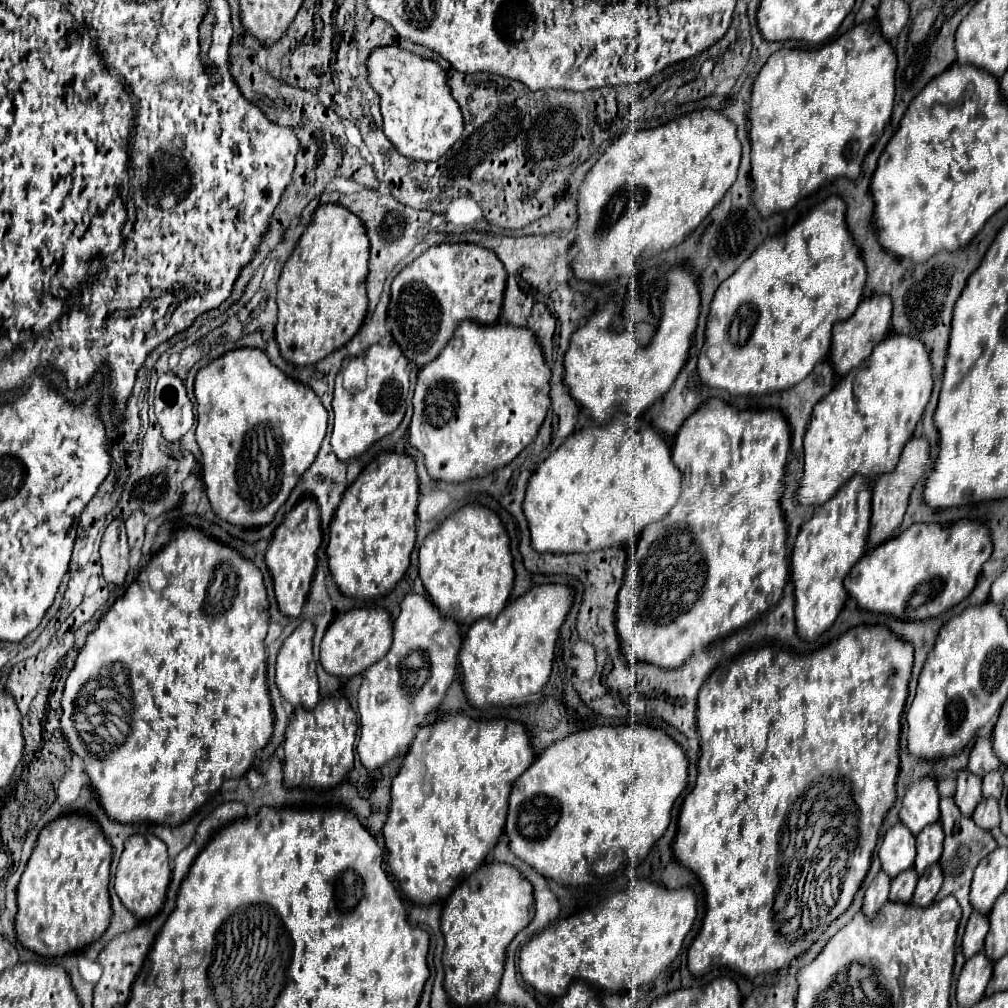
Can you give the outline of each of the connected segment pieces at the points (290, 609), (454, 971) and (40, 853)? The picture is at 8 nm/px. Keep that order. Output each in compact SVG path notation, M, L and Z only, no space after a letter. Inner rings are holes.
M301 499L275 529L265 563L271 571L275 583L275 597L279 603L279 611L289 617L299 617L305 597L309 593L315 565L317 565L317 549L321 545L321 529L319 529L319 505L313 499Z
M507 863L481 865L445 899L441 913L441 931L445 937L443 985L451 1003L477 1005L487 1003L497 995L507 945L531 923L533 915L535 905L531 883Z
M63 815L39 833L17 887L17 937L23 947L57 957L79 953L97 941L109 925L109 867L113 851L97 823L87 815Z

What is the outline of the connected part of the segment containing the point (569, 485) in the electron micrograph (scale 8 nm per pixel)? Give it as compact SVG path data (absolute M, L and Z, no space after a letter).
M617 411L609 423L585 427L547 457L531 475L523 511L531 529L531 547L539 553L589 553L633 541L649 523L661 521L677 503L681 471L671 461L671 451L657 431L641 429L637 419Z

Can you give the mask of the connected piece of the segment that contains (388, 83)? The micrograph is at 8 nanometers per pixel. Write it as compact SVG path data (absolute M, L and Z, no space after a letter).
M377 47L367 59L367 81L379 95L383 133L409 159L437 161L463 133L463 115L447 85L445 71L401 47Z

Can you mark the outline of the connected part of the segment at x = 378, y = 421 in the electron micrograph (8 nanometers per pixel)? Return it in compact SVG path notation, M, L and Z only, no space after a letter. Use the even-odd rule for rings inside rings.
M397 343L371 345L365 351L363 361L367 365L367 387L363 391L343 389L341 373L335 379L335 397L333 397L335 427L331 447L339 461L347 461L351 457L361 455L375 441L393 433L405 415L405 401L409 393L409 359L403 355L401 347Z

